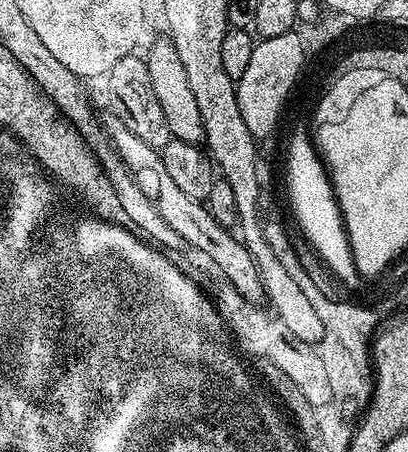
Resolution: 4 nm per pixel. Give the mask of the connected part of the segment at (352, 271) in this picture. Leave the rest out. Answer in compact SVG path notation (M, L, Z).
M303 124L293 126L286 148L286 184L290 204L297 220L295 223L324 264L345 284L345 287L350 288L354 278L359 277L359 270L353 262L348 232L344 229L343 216L340 212L340 205L336 203L331 177L313 144L309 127Z

